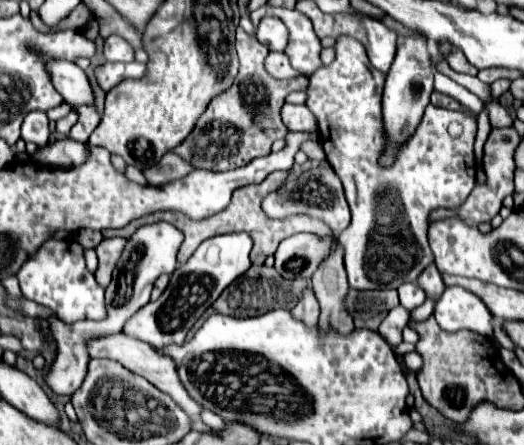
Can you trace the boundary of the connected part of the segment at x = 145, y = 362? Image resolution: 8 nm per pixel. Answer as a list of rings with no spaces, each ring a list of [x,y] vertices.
[[[114,333],[114,335],[104,335],[104,337],[98,337],[98,339],[90,339],[88,343],[86,343],[86,349],[88,349],[88,355],[90,357],[98,357],[98,359],[116,359],[116,361],[120,361],[126,369],[130,369],[132,373],[136,373],[136,375],[142,375],[144,379],[148,379],[152,385],[156,385],[158,389],[162,389],[162,391],[166,391],[168,395],[172,395],[174,397],[174,401],[180,405],[180,407],[184,407],[184,411],[190,415],[190,417],[200,417],[200,405],[194,401],[194,399],[190,399],[190,395],[186,393],[186,389],[184,389],[184,385],[180,383],[180,379],[178,379],[178,375],[176,375],[176,367],[174,367],[174,361],[170,359],[170,357],[162,357],[162,355],[158,355],[148,343],[142,343],[142,341],[138,341],[138,339],[134,339],[134,337],[128,337],[128,335],[124,335],[124,333]]]

